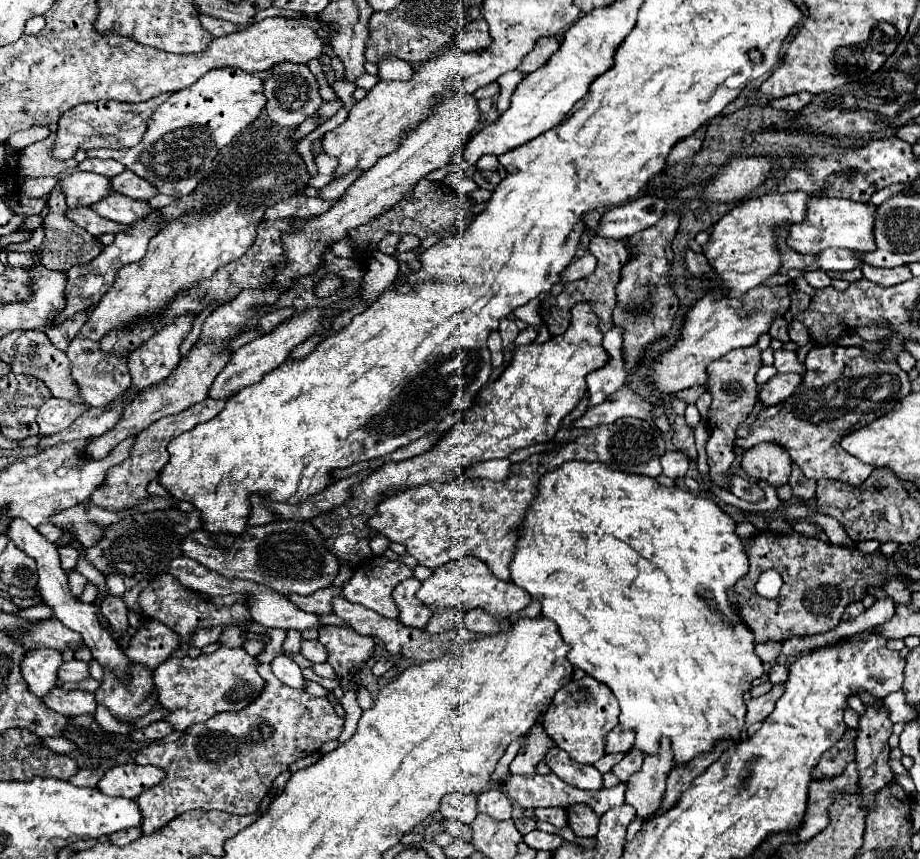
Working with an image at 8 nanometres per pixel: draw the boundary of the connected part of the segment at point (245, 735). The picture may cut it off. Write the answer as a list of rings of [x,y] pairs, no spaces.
[[[259,665],[259,675],[267,679],[267,687],[263,695],[257,697],[251,705],[247,705],[243,711],[219,713],[207,723],[197,723],[195,727],[187,729],[187,733],[175,743],[149,745],[135,755],[137,763],[151,763],[167,771],[167,777],[163,783],[159,783],[159,787],[151,787],[137,799],[139,807],[143,809],[143,835],[157,833],[169,821],[191,809],[219,809],[239,815],[255,813],[261,801],[271,791],[271,783],[279,773],[283,773],[293,761],[315,753],[325,741],[337,739],[341,735],[343,719],[335,713],[335,707],[329,703],[329,699],[319,699],[301,689],[291,689],[283,685],[271,673],[271,665]]]

